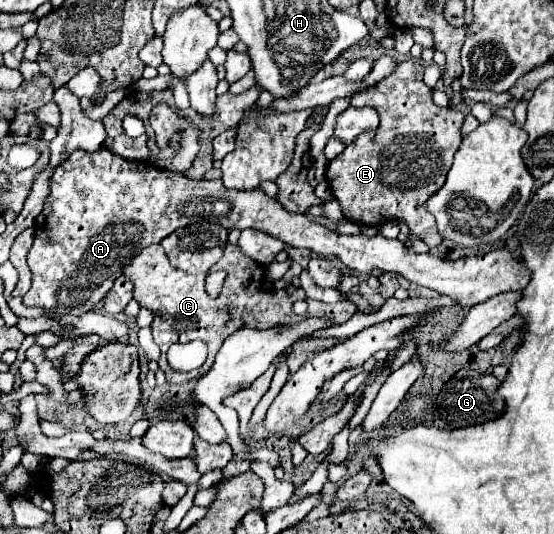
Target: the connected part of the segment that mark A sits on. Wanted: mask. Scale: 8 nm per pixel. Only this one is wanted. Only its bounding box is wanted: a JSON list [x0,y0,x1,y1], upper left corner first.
[23,148,529,316]

